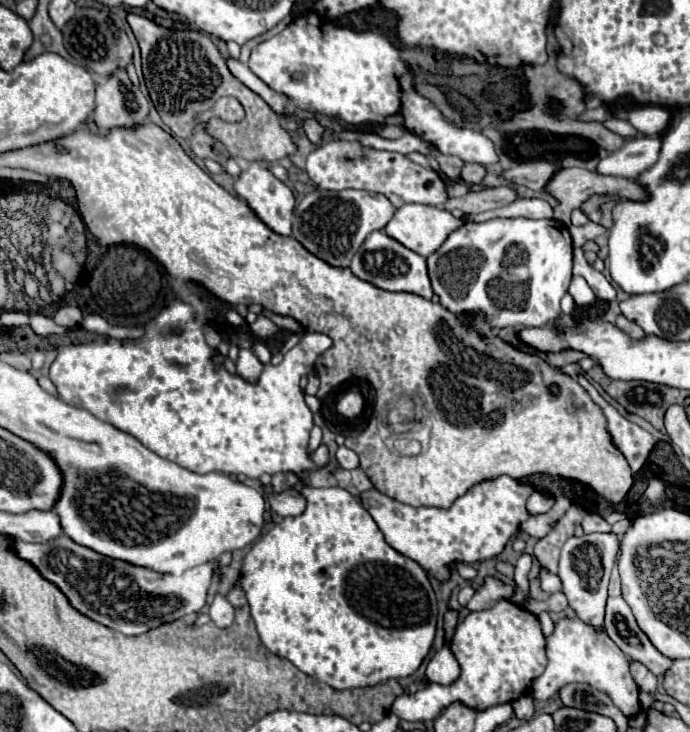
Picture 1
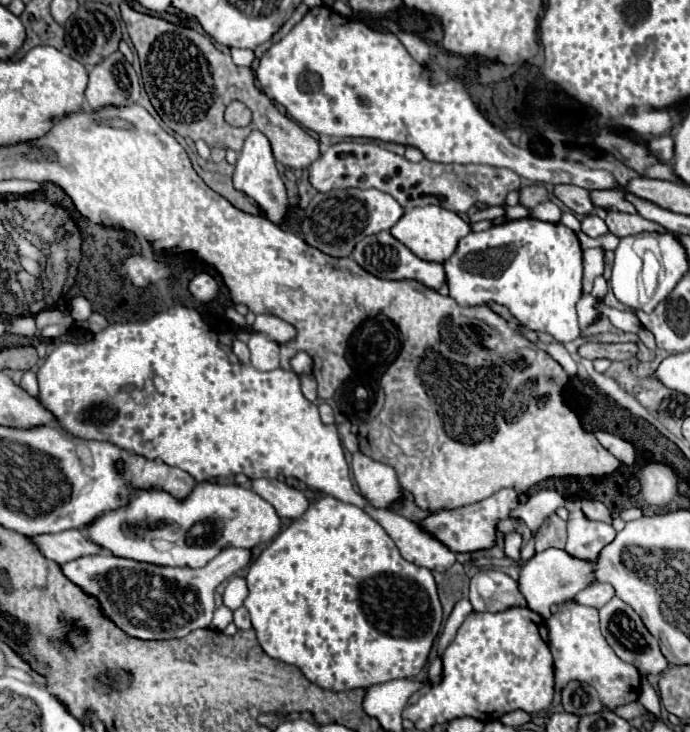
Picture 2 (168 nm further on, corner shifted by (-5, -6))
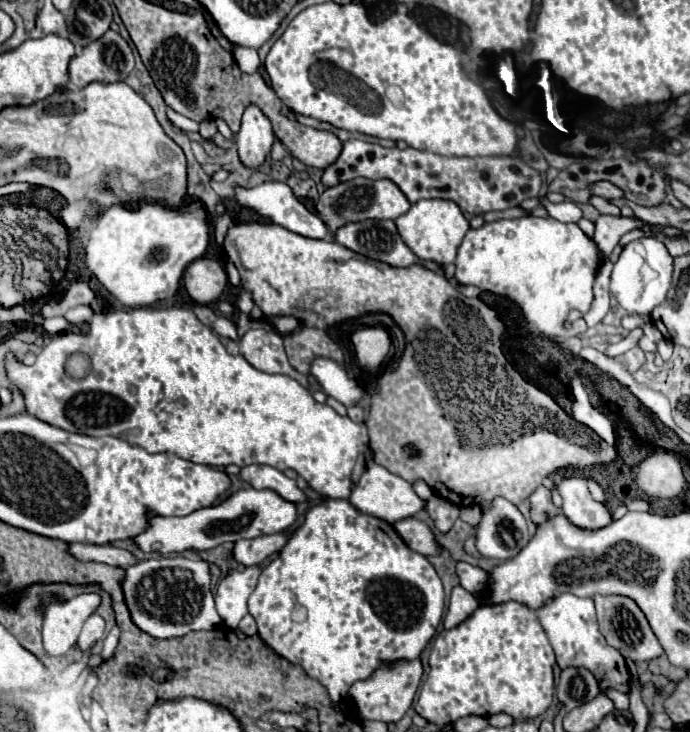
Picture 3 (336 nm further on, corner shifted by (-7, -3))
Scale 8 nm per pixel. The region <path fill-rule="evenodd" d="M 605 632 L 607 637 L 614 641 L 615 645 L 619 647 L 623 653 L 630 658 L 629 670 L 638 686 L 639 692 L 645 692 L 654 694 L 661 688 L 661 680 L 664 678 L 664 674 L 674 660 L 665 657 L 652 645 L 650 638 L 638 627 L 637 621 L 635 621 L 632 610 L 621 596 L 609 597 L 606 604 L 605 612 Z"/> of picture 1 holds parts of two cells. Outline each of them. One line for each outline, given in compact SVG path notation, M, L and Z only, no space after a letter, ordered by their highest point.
M610 596L607 599L605 632L628 658L646 665L660 680L674 663L674 660L662 655L652 645L650 638L638 627L632 610L621 596Z
M630 660L629 670L638 686L639 692L654 694L661 688L661 680L646 668L646 665L639 661Z

